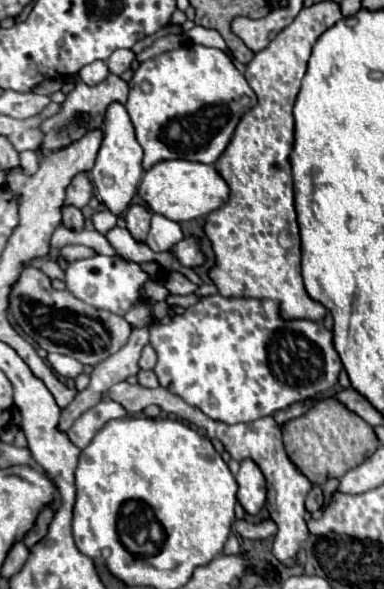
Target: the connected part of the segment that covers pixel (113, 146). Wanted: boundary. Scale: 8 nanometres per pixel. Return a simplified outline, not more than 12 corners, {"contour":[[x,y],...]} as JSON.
{"contour":[[111,102],[93,166],[95,198],[129,208],[143,148],[121,102]]}

